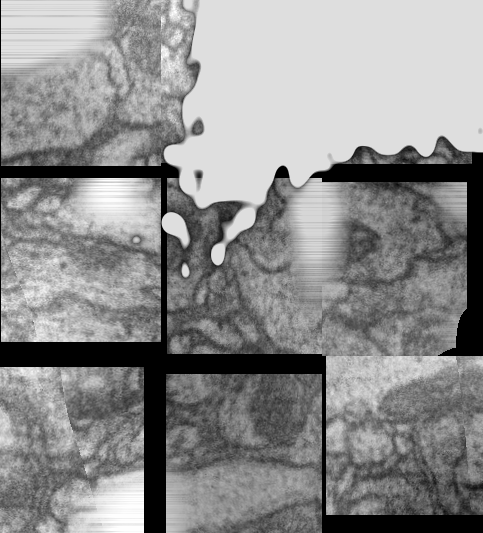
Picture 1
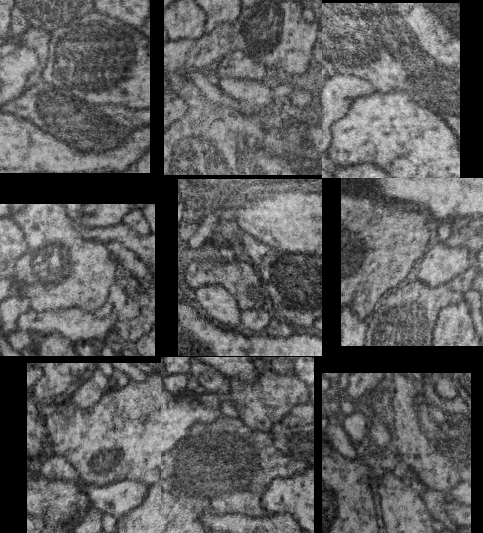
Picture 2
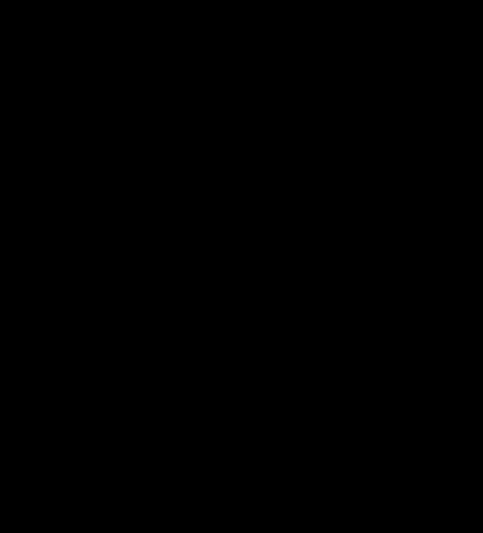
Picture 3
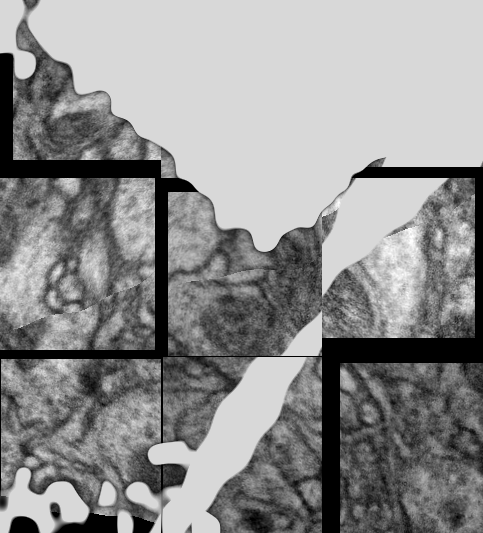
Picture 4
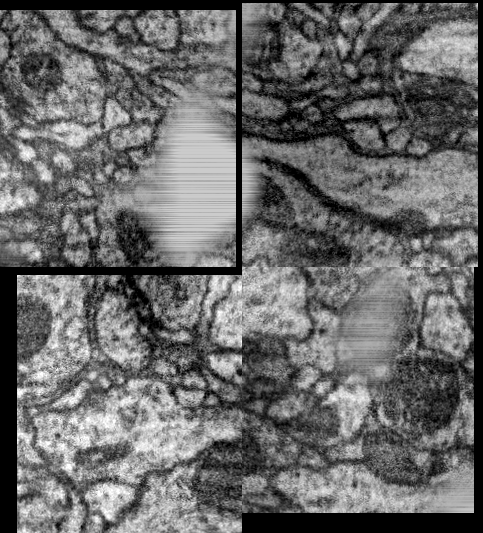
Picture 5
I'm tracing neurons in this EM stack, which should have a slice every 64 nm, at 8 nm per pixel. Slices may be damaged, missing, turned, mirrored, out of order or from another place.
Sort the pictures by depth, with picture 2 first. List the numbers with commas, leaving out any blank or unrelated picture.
2, 5, 4, 1

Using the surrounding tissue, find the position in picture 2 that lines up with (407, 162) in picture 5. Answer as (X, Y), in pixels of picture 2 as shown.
(269, 344)

